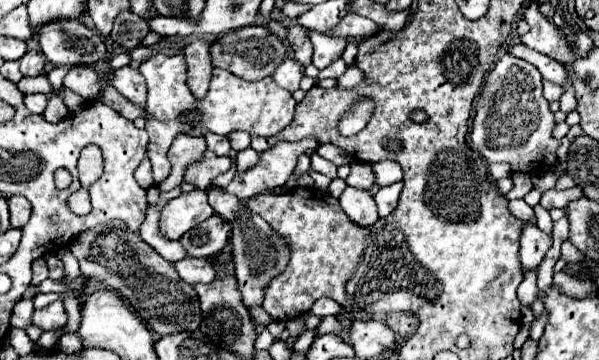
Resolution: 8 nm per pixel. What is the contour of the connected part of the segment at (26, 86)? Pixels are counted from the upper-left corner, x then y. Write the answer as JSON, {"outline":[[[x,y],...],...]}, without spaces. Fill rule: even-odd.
{"outline":[[[45,75],[23,77],[19,81],[19,91],[25,93],[25,95],[29,95],[29,93],[45,93],[47,95],[49,89],[53,89],[53,87],[51,87],[51,83],[49,83],[49,79]]]}

